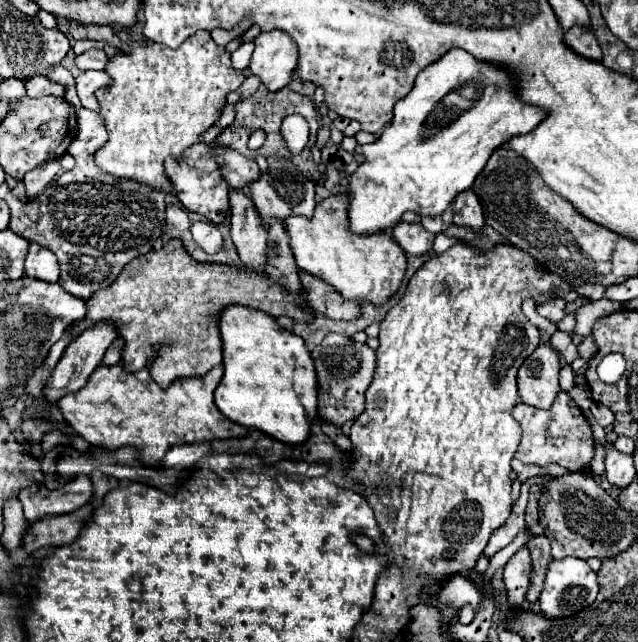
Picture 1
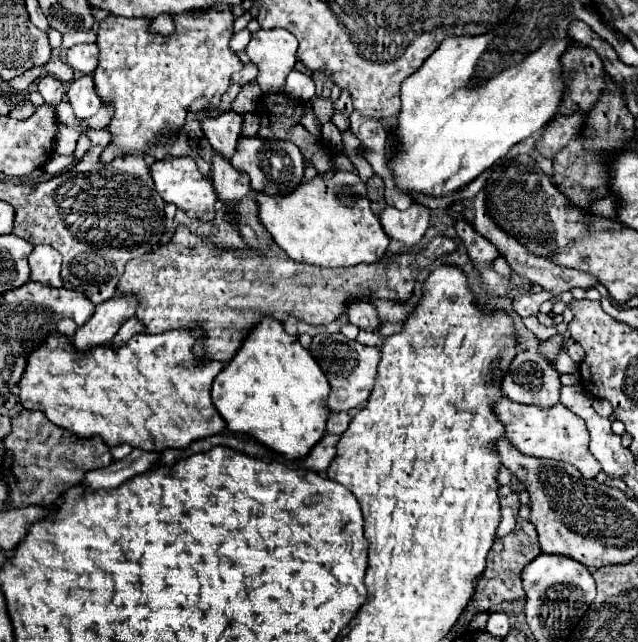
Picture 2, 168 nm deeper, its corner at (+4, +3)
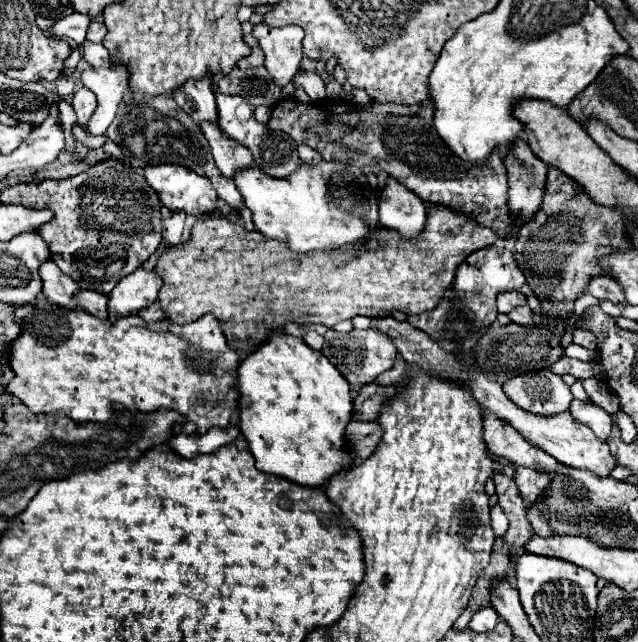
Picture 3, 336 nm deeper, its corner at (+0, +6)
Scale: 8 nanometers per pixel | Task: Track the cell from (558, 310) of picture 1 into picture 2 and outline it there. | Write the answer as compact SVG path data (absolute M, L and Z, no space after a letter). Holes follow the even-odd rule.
M546 291L532 293L532 295L514 295L512 297L512 309L514 309L514 313L518 313L524 319L530 315L538 315L540 305L548 299L552 299L552 295Z

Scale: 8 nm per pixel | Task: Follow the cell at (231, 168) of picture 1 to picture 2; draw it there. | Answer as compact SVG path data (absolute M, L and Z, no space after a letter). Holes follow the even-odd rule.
M224 111L218 117L204 117L202 131L210 141L212 149L222 157L230 159L236 151L238 137L242 133L242 115L234 111Z

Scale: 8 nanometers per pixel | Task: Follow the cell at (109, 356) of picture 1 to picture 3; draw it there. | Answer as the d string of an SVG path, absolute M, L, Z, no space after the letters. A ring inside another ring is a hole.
M150 304L148 308L140 310L138 316L140 316L144 322L158 322L158 320L164 318L164 312L160 312L160 308L158 308L156 304Z

